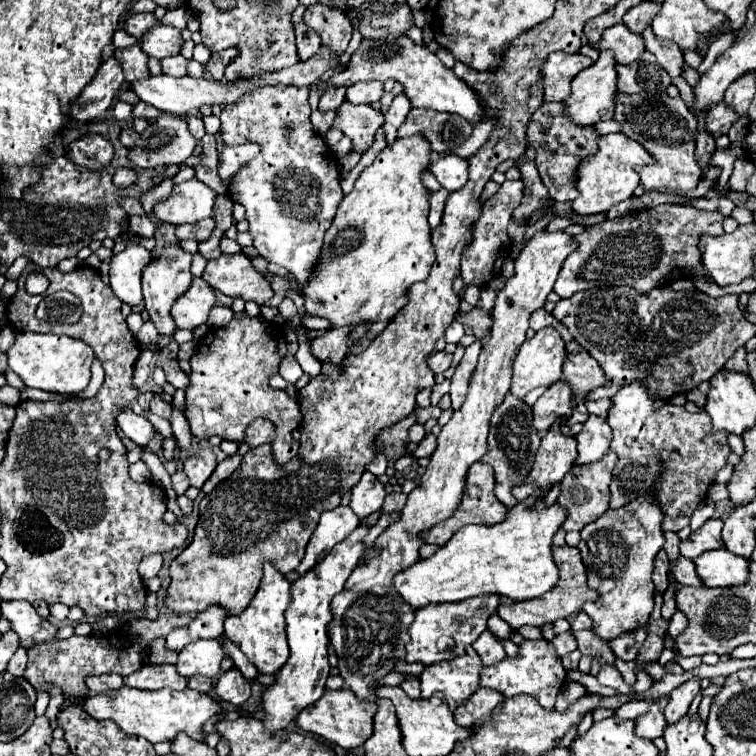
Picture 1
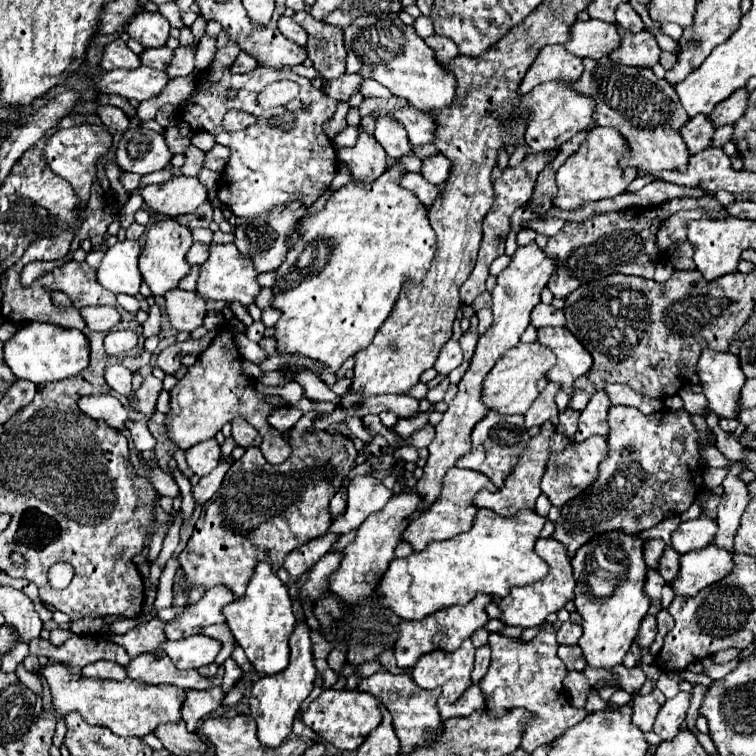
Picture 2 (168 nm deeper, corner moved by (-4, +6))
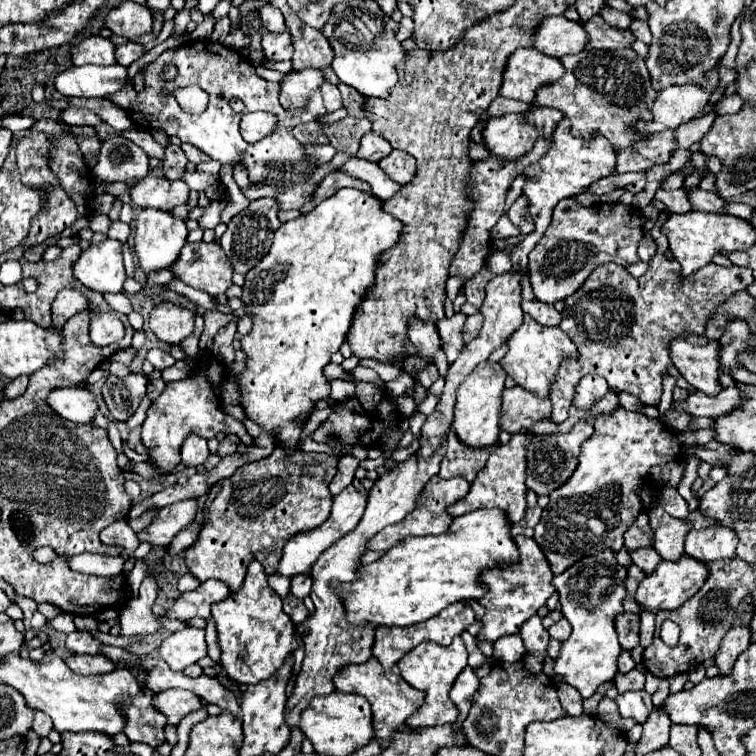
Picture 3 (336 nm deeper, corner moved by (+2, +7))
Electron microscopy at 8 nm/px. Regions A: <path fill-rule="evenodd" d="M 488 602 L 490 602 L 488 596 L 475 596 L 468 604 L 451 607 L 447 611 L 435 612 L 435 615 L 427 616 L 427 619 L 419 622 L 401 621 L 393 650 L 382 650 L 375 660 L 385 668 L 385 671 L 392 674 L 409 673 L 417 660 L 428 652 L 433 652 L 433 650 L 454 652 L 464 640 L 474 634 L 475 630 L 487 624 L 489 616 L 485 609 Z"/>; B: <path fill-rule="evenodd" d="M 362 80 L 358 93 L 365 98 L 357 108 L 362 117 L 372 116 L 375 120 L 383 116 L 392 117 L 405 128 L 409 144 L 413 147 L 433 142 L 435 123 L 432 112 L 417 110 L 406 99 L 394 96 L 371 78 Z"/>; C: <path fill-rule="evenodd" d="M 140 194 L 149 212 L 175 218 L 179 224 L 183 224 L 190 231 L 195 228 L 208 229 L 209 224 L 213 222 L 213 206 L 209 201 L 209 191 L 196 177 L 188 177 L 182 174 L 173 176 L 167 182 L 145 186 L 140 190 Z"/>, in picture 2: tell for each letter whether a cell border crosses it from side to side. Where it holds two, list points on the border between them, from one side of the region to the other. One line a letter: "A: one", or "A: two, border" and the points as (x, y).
A: two, border (392, 650), (396, 664), (402, 669), (407, 668), (409, 670)
B: two, border (393, 96), (376, 97), (368, 95), (365, 98)
C: two, border (208, 201), (205, 200), (193, 211), (174, 217)

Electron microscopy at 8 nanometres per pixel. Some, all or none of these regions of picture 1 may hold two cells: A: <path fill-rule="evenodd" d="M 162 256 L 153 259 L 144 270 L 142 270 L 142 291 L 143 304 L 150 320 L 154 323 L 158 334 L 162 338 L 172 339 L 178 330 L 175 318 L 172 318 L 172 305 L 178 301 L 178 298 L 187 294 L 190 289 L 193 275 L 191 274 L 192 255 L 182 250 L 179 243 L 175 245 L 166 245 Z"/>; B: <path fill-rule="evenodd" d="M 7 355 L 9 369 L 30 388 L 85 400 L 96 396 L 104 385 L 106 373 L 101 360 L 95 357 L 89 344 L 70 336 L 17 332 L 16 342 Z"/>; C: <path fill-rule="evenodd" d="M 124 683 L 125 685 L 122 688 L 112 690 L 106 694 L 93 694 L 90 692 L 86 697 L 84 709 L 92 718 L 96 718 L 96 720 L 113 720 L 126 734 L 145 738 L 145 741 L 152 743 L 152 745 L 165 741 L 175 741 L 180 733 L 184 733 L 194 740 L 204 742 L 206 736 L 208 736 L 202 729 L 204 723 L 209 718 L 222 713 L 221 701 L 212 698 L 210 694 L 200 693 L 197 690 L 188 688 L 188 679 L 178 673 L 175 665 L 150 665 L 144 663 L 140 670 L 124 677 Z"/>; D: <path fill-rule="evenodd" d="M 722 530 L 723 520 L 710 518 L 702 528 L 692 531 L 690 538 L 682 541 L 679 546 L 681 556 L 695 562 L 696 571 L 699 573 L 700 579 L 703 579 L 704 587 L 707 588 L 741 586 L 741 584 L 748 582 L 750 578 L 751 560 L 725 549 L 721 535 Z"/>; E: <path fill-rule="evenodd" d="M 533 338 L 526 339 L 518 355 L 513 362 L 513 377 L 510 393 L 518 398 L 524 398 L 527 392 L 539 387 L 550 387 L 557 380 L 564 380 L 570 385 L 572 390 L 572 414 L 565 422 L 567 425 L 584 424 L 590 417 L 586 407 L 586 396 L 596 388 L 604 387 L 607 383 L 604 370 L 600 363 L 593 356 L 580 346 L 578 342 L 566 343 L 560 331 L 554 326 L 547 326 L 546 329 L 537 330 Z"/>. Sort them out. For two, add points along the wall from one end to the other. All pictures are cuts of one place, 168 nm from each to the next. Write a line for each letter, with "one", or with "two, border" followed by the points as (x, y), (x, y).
A: one
B: two, border (95, 357), (89, 364), (90, 380), (85, 388), (77, 393), (63, 394)
C: two, border (124, 685), (149, 690), (157, 690), (163, 687), (181, 690), (187, 687)
D: two, border (724, 547), (704, 551), (692, 560)
E: two, border (567, 343), (567, 354), (563, 362), (561, 378)

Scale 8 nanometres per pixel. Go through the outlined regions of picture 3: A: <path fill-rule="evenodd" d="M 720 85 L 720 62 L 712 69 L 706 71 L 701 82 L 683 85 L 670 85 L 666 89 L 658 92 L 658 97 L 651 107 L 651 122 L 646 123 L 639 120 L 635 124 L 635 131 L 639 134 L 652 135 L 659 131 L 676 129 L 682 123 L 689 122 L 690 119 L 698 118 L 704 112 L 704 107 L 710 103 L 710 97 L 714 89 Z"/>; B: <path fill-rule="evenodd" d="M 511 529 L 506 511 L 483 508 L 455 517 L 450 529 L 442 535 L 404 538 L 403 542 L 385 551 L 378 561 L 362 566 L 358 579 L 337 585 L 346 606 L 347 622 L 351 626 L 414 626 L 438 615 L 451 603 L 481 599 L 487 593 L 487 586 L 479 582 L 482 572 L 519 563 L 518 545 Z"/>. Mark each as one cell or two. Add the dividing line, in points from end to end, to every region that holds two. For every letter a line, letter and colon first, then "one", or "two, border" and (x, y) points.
A: one
B: one

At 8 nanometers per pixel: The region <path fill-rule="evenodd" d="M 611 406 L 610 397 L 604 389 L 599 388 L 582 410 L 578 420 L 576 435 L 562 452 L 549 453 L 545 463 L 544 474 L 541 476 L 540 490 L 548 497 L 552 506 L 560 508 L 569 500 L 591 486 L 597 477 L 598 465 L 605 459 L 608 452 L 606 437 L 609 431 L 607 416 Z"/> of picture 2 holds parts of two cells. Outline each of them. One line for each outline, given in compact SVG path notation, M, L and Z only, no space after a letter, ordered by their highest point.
M599 388L591 396L586 408L582 410L573 439L583 441L595 435L607 437L609 431L607 416L610 406L611 401L607 392Z
M595 435L583 441L572 439L562 452L549 453L547 463L545 463L544 474L541 476L540 490L544 496L548 497L552 506L560 508L569 500L591 486L592 481L597 477L598 465L605 459L608 452L606 437Z

